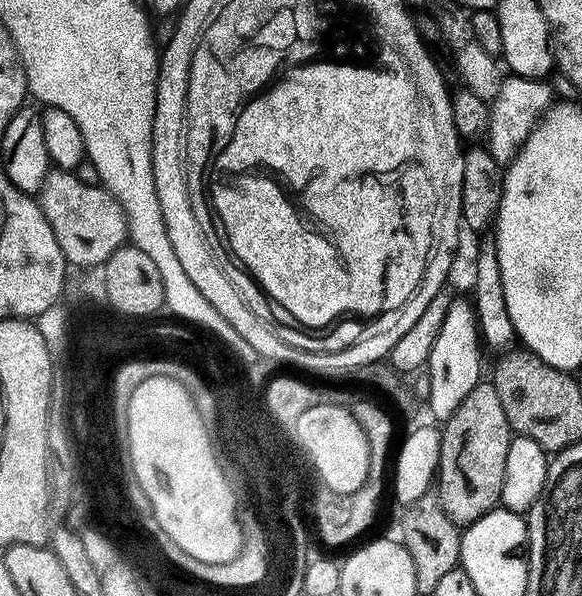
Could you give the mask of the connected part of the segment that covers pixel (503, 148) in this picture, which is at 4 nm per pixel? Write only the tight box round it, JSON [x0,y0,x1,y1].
[486,75,554,166]

